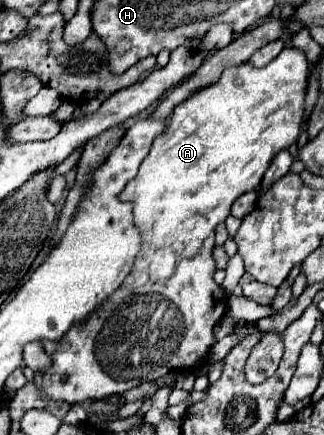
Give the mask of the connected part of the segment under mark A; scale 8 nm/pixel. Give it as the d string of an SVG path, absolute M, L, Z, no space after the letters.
M283 48L265 68L255 68L249 62L227 68L217 84L195 92L175 108L171 124L155 138L137 176L119 194L119 200L133 206L133 224L141 232L141 250L123 286L81 326L73 326L63 334L59 342L41 342L43 350L51 354L51 366L47 372L35 372L33 382L45 402L79 404L101 400L127 392L141 382L153 382L173 372L173 368L193 368L207 360L205 354L217 342L213 330L227 312L227 294L213 280L215 226L225 222L231 204L243 192L259 188L271 158L297 140L305 110L307 76L307 58L295 48Z

